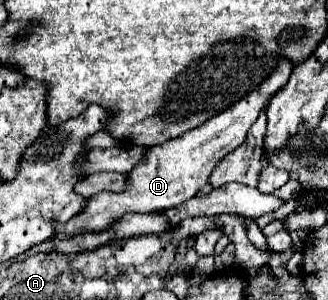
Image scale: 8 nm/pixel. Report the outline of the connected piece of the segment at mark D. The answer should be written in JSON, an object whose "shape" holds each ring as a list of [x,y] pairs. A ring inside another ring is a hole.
{"shape":[[[283,59],[277,63],[273,73],[257,87],[249,97],[243,97],[233,105],[233,109],[225,109],[225,113],[219,113],[217,117],[211,117],[201,125],[201,129],[191,129],[189,133],[183,133],[181,137],[175,137],[173,141],[167,141],[165,145],[155,145],[153,149],[145,151],[145,161],[141,161],[131,173],[129,173],[129,187],[121,193],[105,191],[97,193],[87,201],[85,211],[75,215],[65,225],[55,225],[61,233],[75,233],[77,229],[107,229],[113,221],[121,219],[125,213],[155,213],[155,211],[167,211],[183,201],[195,197],[205,185],[215,169],[215,165],[227,157],[231,151],[235,151],[239,145],[245,143],[247,133],[251,125],[257,121],[259,113],[267,107],[273,93],[277,93],[281,87],[287,85],[289,73],[293,69],[293,63]]]}

